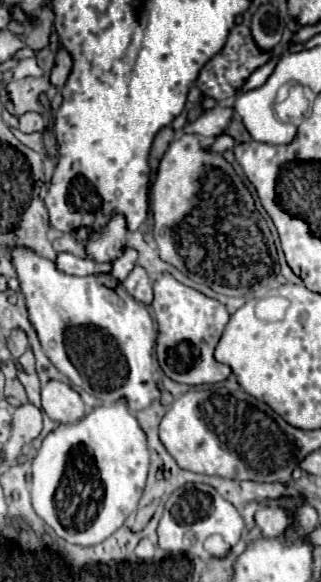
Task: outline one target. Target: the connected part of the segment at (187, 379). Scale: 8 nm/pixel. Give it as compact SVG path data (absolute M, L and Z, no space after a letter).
M163 273L153 283L155 299L151 303L155 319L159 325L157 335L157 361L165 375L183 385L205 385L221 383L231 377L231 367L217 363L213 357L215 345L223 335L223 329L229 321L227 307L217 299L203 295L197 289L191 289L179 283L171 273Z

